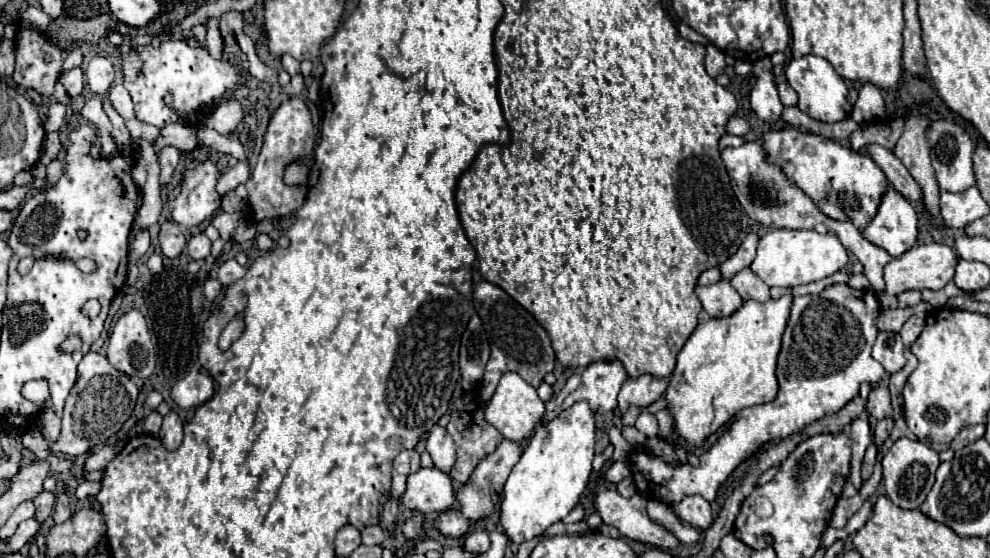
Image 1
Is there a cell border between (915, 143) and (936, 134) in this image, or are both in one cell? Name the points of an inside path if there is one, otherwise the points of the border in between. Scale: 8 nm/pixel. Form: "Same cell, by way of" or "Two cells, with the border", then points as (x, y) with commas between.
Two cells, with the border (931, 117), (925, 137), (930, 147), (930, 158), (937, 176), (940, 192)

